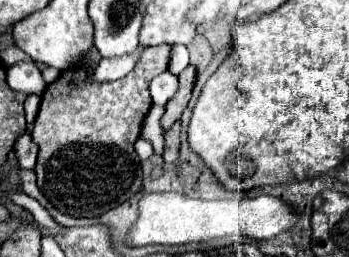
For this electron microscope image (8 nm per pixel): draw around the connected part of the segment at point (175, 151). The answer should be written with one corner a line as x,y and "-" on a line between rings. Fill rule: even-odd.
175,122
175,124
165,132
163,160
165,160
165,162
175,162
177,156
179,156
179,122

